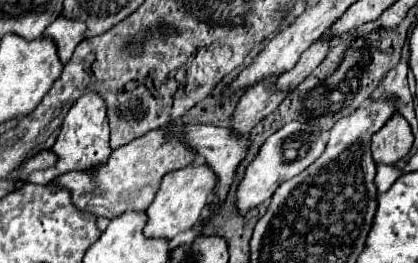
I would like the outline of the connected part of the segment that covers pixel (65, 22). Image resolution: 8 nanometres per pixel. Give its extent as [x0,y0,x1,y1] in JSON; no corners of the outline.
[43,16,85,64]

